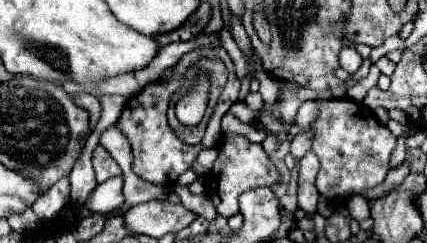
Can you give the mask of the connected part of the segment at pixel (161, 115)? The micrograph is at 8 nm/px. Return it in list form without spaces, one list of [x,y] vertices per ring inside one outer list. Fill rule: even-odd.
[[[173,79],[167,81],[155,81],[149,83],[141,93],[131,97],[117,121],[121,131],[127,135],[131,147],[133,147],[133,171],[151,181],[151,183],[169,183],[173,185],[177,177],[191,167],[197,153],[203,149],[203,145],[213,145],[215,141],[201,141],[199,145],[187,145],[183,143],[173,129],[167,123],[167,105],[169,105],[169,83],[173,85]]]

